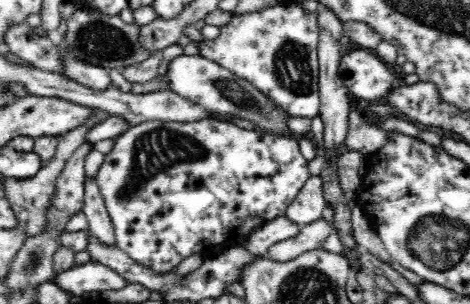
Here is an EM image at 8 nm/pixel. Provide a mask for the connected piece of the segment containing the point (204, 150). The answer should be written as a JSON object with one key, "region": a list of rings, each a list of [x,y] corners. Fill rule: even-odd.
{"region":[[[215,117],[201,118],[195,122],[171,122],[170,120],[149,120],[132,126],[125,134],[114,140],[114,146],[103,158],[103,164],[99,166],[97,174],[95,174],[96,183],[99,185],[104,205],[106,206],[109,218],[113,223],[116,245],[127,253],[127,256],[133,258],[147,268],[152,268],[155,272],[174,272],[176,266],[187,256],[193,254],[202,255],[209,254],[213,250],[218,250],[228,246],[240,246],[241,242],[249,236],[249,232],[253,228],[263,227],[265,222],[273,220],[275,216],[281,216],[286,212],[287,207],[293,198],[297,196],[297,192],[310,177],[307,160],[299,151],[297,140],[274,136],[273,134],[265,134],[256,130],[243,130],[231,121],[223,118]]]}

